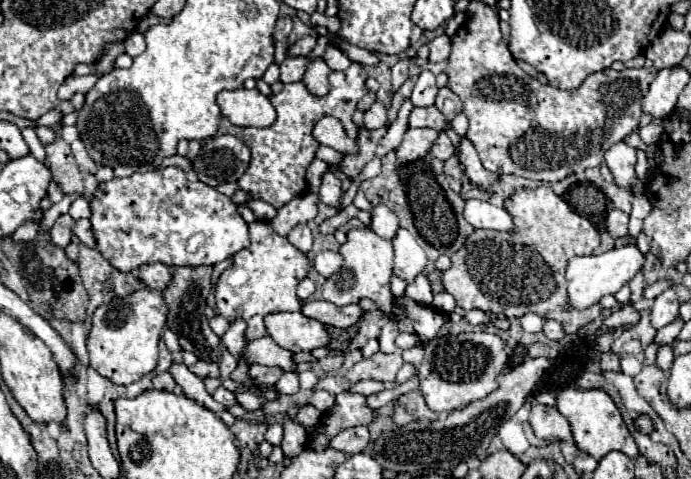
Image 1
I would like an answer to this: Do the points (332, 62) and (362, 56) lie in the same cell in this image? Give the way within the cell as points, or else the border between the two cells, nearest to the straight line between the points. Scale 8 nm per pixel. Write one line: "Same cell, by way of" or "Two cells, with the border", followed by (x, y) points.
Two cells, with the border (335, 44), (340, 49), (342, 49), (342, 51), (344, 51), (344, 53), (352, 60), (352, 62)

